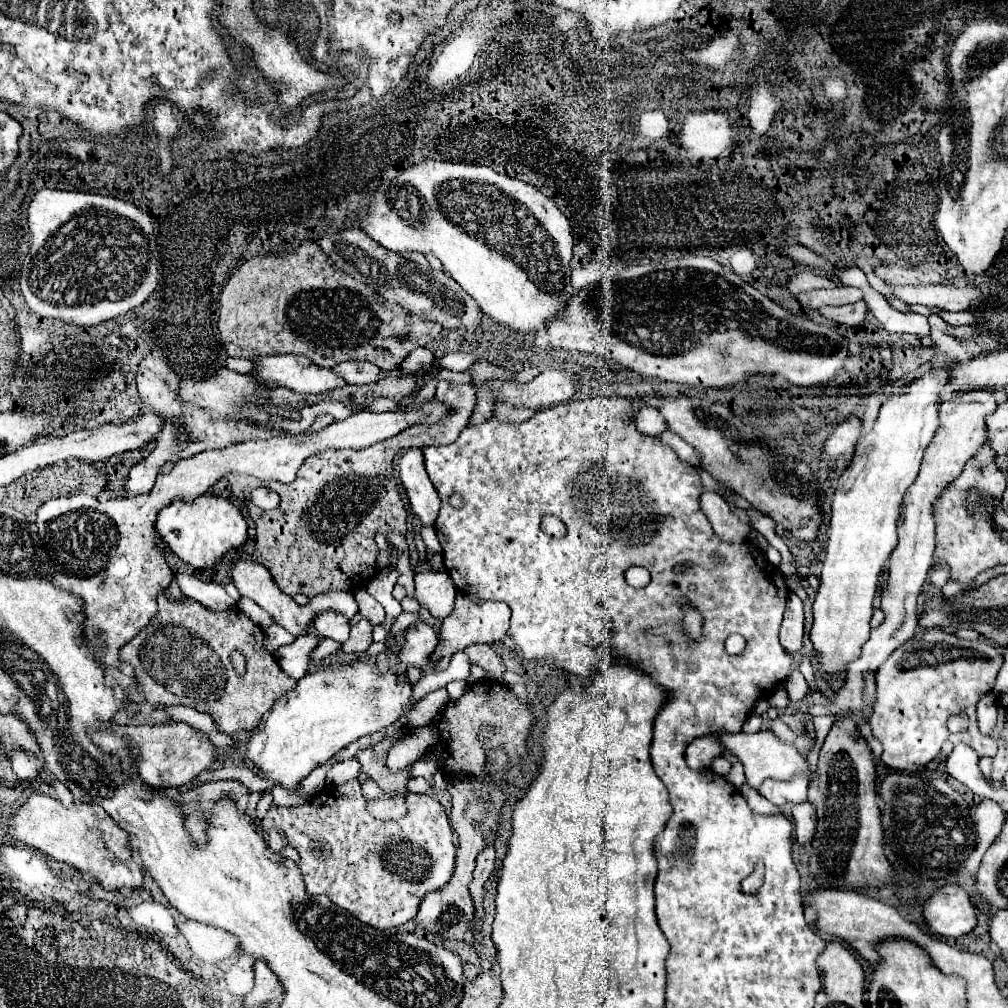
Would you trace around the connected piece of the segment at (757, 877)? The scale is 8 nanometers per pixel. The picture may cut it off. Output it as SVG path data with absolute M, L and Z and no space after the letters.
M756 865L754 872L742 881L742 890L749 895L757 893L759 888L762 886L763 879L764 867L762 865Z

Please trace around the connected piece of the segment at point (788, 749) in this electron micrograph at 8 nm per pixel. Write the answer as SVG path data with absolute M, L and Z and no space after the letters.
M766 730L766 732L756 732L756 734L746 734L746 732L720 732L718 734L720 744L724 744L724 748L734 754L742 764L744 764L744 772L746 772L746 784L750 786L760 786L766 778L774 778L774 780L790 780L794 776L796 770L806 768L806 758L802 754L798 754L798 750L780 740L774 732Z

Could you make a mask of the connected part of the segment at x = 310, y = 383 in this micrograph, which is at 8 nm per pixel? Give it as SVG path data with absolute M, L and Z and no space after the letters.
M262 356L258 374L266 386L286 386L298 394L322 394L346 386L340 374L318 368L306 356Z

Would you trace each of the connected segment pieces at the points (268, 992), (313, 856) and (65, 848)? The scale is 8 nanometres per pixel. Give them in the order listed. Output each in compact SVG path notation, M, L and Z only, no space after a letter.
M258 960L254 964L256 972L256 986L254 994L256 1000L280 1000L282 998L282 984L278 984L278 978L274 978L274 972L270 972L270 966L264 960Z
M350 780L350 782L342 784L342 786L328 786L326 792L308 798L308 802L302 804L302 806L298 806L298 808L270 806L270 810L268 810L266 816L262 818L262 826L264 826L264 830L270 828L270 826L280 828L280 832L286 836L288 844L292 844L292 846L298 850L298 854L300 854L298 866L300 866L300 870L302 870L302 874L304 874L304 882L306 882L308 894L326 894L336 906L348 910L348 912L354 914L358 920L362 920L362 922L366 922L366 924L372 924L372 926L378 928L378 930L388 930L388 928L394 928L394 926L400 926L400 924L412 920L412 918L416 916L416 912L418 912L418 906L420 906L422 898L424 898L428 892L442 888L442 886L450 880L450 876L452 876L452 872L454 872L452 826L450 826L450 822L448 822L448 816L446 816L442 804L440 804L434 796L430 796L430 794L406 794L406 806L408 806L408 814L406 814L406 818L402 818L402 820L398 820L398 822L380 822L380 820L374 820L374 818L366 812L366 800L362 798L362 790L360 790L358 780Z
M34 792L8 824L8 832L16 840L90 874L104 890L136 890L144 884L142 868L128 848L126 832L96 804L72 804L70 808L64 808L58 800Z

